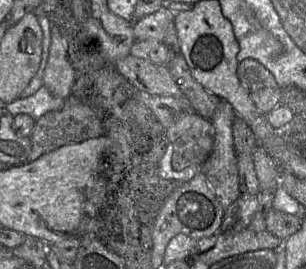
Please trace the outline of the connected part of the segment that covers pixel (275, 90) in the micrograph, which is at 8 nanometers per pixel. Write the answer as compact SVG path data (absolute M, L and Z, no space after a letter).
M254 59L243 60L238 64L237 76L262 113L268 114L281 104L282 89L260 62Z

